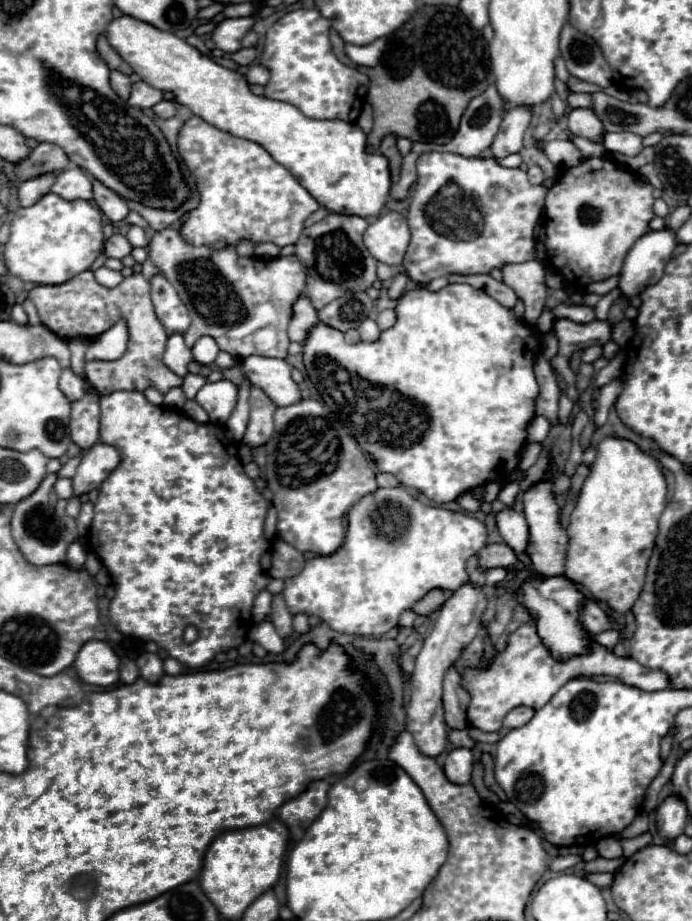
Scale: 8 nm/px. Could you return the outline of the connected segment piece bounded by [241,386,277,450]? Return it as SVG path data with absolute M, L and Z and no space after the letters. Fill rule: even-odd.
M255 386L251 388L249 406L251 406L251 416L241 444L253 450L269 442L269 438L273 436L273 412L277 410L277 406L267 398L263 390Z

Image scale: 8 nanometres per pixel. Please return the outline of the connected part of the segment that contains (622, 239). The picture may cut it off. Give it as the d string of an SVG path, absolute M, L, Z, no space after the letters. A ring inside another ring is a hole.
M587 158L581 160L577 166L565 168L561 176L553 182L545 198L545 230L547 230L547 256L555 270L571 284L579 282L579 288L585 288L591 282L605 280L621 270L621 262L625 254L635 244L637 238L649 232L647 224L653 218L653 186L649 182L641 182L633 172L607 158ZM589 206L593 218L585 218L581 210Z

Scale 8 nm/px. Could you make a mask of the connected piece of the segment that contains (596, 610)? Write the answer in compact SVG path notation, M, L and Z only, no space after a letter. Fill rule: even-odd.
M587 600L585 602L585 610L581 614L581 622L585 624L585 628L589 632L605 632L605 630L613 630L613 624L607 616L607 612L603 610L603 606L599 606L597 602Z

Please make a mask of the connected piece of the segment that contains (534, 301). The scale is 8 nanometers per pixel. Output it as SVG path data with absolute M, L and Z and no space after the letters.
M537 260L523 264L507 264L503 270L503 282L515 290L519 300L525 302L525 324L533 326L547 300L545 268Z

